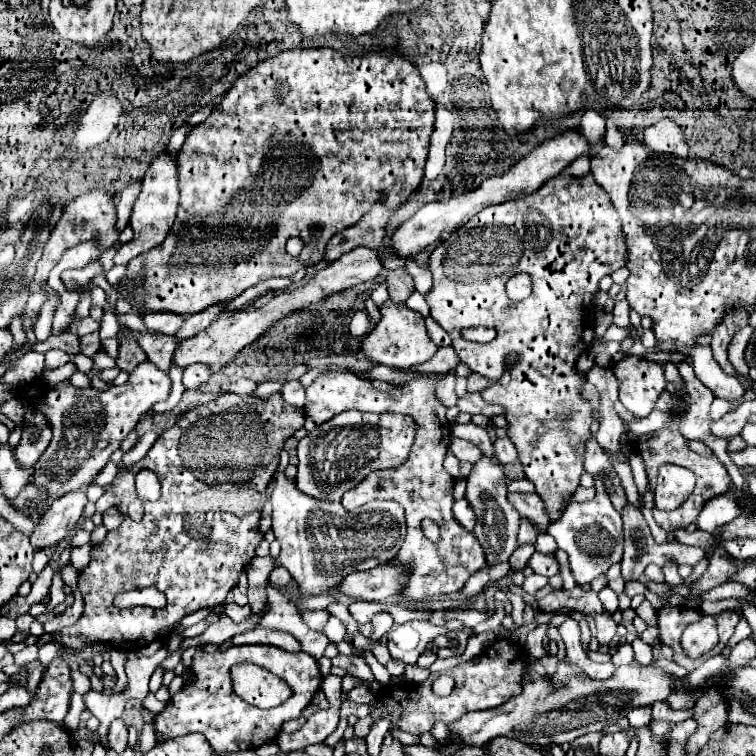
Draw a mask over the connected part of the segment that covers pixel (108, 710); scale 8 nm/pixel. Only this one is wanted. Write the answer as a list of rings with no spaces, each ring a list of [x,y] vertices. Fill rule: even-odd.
[[[90,689],[90,691],[84,695],[84,703],[86,703],[86,709],[100,721],[100,725],[94,732],[89,731],[87,728],[78,728],[75,731],[75,740],[90,740],[92,737],[100,743],[102,737],[107,735],[110,723],[112,723],[114,719],[122,717],[126,701],[124,701],[124,697],[122,697],[120,693],[108,695],[108,693],[100,693],[100,691]]]

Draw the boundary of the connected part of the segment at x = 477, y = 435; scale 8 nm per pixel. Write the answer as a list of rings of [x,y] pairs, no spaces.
[[[474,423],[454,425],[454,427],[452,427],[452,435],[454,435],[454,437],[460,437],[460,439],[466,439],[466,441],[470,441],[470,443],[474,443],[474,445],[482,451],[482,455],[488,455],[490,459],[496,457],[494,447],[492,447],[492,439],[488,437],[486,429],[478,427],[478,425],[474,425]]]

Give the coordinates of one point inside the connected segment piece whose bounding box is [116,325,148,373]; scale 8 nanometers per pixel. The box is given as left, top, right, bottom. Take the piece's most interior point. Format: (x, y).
(130, 354)

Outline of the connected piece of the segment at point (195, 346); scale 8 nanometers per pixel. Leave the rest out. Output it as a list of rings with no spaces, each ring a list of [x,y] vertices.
[[[356,247],[348,253],[344,253],[338,261],[334,261],[334,263],[326,265],[324,269],[316,271],[314,275],[306,275],[304,279],[300,279],[298,283],[292,283],[286,289],[268,291],[266,295],[258,297],[256,301],[252,301],[250,305],[246,305],[240,311],[230,311],[228,315],[224,313],[220,319],[216,319],[208,329],[204,329],[196,337],[184,339],[182,345],[176,349],[174,361],[176,361],[176,365],[180,365],[184,369],[192,363],[206,363],[206,365],[210,365],[212,371],[218,371],[228,361],[232,361],[234,355],[242,347],[246,347],[246,345],[258,341],[260,337],[264,337],[264,333],[268,333],[270,327],[274,327],[274,323],[278,323],[280,319],[286,319],[288,315],[308,307],[312,303],[320,303],[326,297],[330,297],[330,295],[334,295],[342,289],[348,289],[348,287],[364,283],[364,281],[372,281],[378,275],[378,271],[380,271],[378,255],[374,251],[370,251],[368,247]]]

